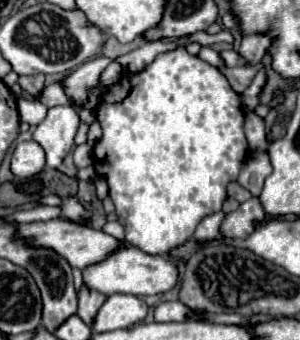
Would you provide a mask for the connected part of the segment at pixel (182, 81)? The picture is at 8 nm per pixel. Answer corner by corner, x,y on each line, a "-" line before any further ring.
176,48
176,50
170,50
170,52
158,54
150,64
146,64
136,74
124,72
120,76
120,80
102,94
102,100
100,100
98,108
96,108
96,120
102,126
102,138
96,142
94,152
92,152
96,174
104,176
104,180
108,182
108,194
110,194
114,206
116,206
118,222
126,230
126,242
136,246
136,248
140,248
146,254
166,254
168,250
172,250
172,248
184,244
186,240
190,240
202,218
222,210
222,202
226,200
226,186
232,180
238,178
240,168
246,162
248,140
244,136
244,110
242,110
240,94
232,90
232,86
228,84
226,76
216,66
210,66
208,62
200,60
198,56
188,54
186,48

